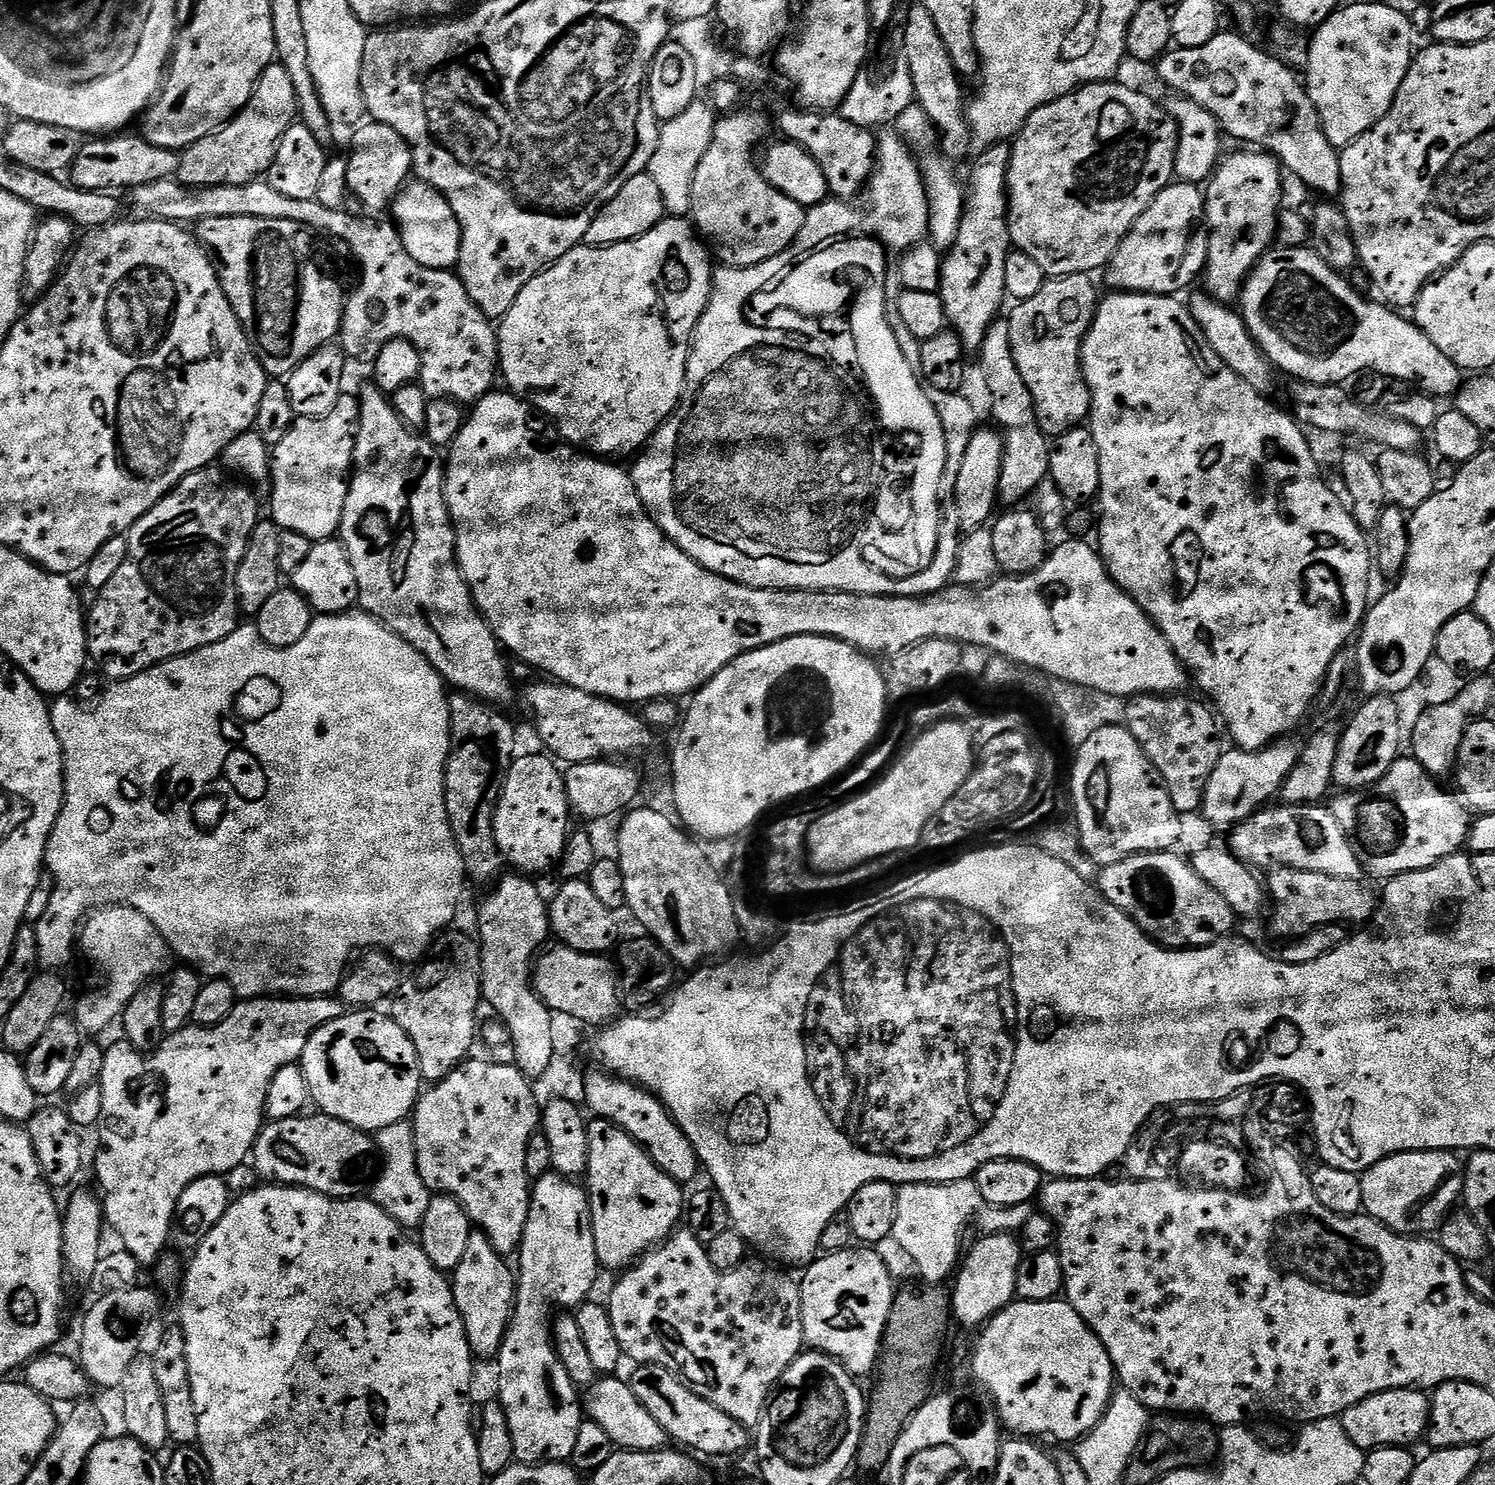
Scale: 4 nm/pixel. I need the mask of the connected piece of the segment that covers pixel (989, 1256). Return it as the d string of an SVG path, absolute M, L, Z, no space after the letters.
M996 1232L993 1236L984 1236L972 1249L967 1249L958 1271L955 1273L956 1285L951 1285L952 1293L952 1315L955 1323L965 1324L973 1330L979 1329L996 1316L1003 1308L1016 1300L1016 1283L1018 1282L1018 1266L1022 1259L1022 1244L1019 1239L1007 1236L1004 1232Z

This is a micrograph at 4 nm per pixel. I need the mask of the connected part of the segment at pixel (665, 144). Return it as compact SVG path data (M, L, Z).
M698 98L678 118L670 118L660 124L658 150L654 150L654 158L650 158L646 175L654 178L658 190L662 190L662 202L665 213L672 218L687 217L692 210L694 170L698 170L698 162L710 150L710 138L714 138L714 126L718 113L707 99Z

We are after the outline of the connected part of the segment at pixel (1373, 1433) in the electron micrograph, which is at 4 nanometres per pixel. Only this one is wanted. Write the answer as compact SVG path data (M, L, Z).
M1395 1388L1379 1392L1346 1410L1342 1423L1350 1442L1365 1450L1373 1448L1408 1448L1428 1431L1428 1415L1432 1405L1427 1391L1419 1388Z

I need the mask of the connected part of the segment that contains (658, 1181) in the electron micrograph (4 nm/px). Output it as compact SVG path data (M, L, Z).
M599 1118L593 1119L588 1126L588 1141L590 1142L590 1154L588 1155L588 1170L586 1173L586 1191L588 1193L588 1205L592 1211L592 1229L594 1230L594 1250L596 1257L600 1263L601 1269L608 1270L608 1268L620 1268L619 1270L627 1270L644 1255L645 1252L651 1252L653 1248L664 1243L673 1232L677 1231L679 1222L686 1212L686 1192L680 1183L674 1178L667 1176L659 1166L656 1165L648 1153L644 1151L642 1145L639 1144L629 1132L623 1130L616 1124L612 1124L609 1120L601 1120Z

